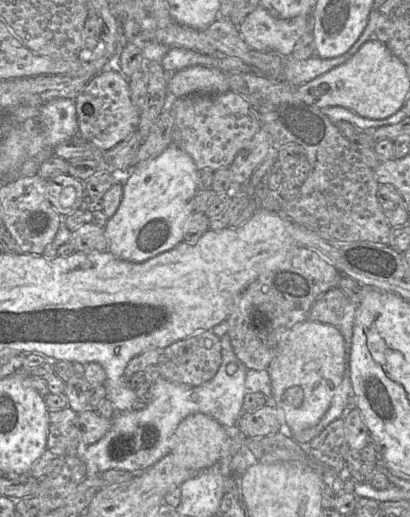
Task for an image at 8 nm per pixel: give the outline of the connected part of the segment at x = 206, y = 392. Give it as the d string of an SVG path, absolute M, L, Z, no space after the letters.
M228 335L219 337L222 362L216 375L199 386L171 382L160 376L154 383L154 398L141 411L118 412L111 428L96 443L82 448L81 459L86 465L86 477L100 476L108 470L144 471L170 453L170 438L176 428L191 414L205 414L224 428L237 428L243 413L243 399L247 393L247 368L237 358Z

